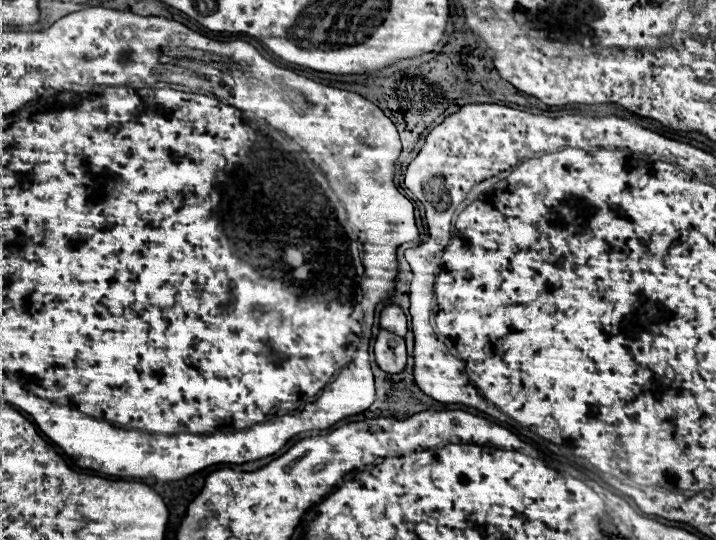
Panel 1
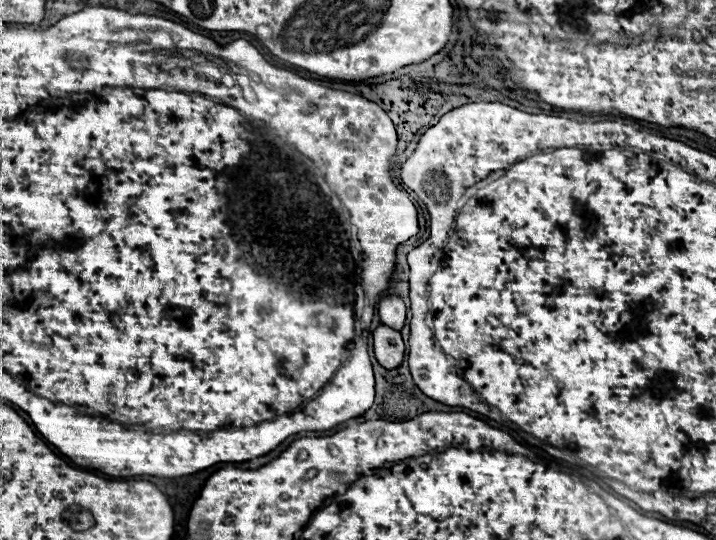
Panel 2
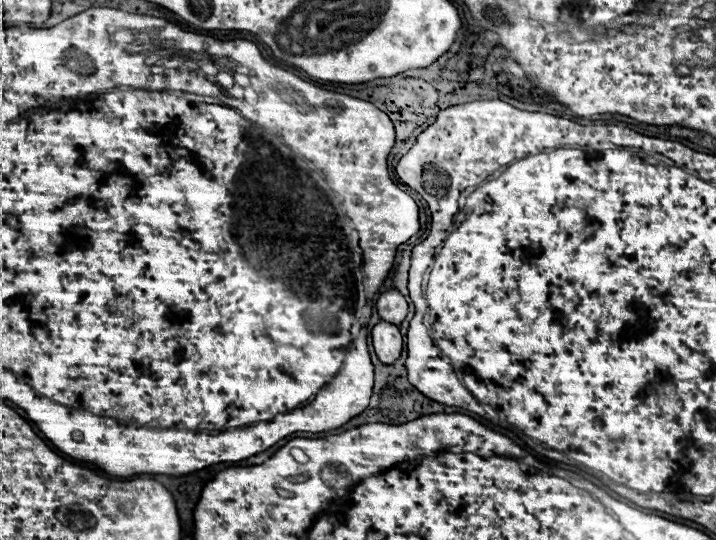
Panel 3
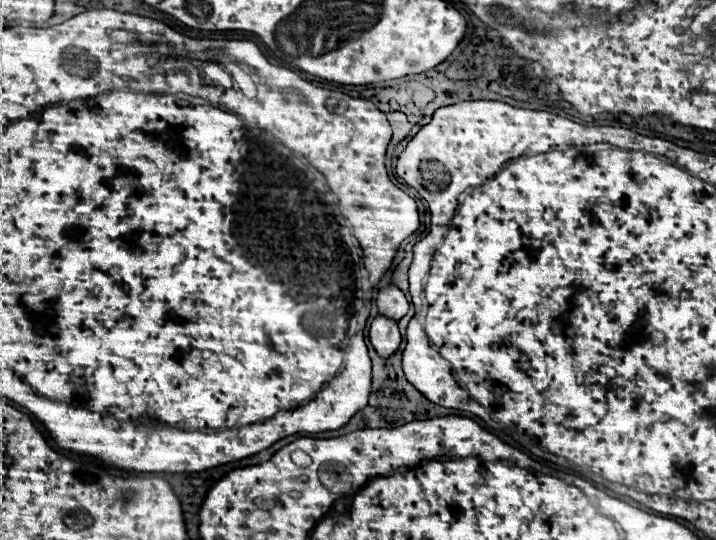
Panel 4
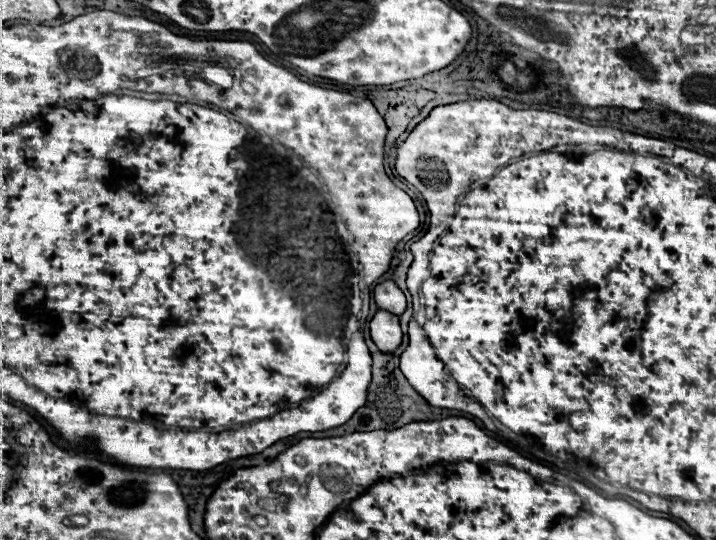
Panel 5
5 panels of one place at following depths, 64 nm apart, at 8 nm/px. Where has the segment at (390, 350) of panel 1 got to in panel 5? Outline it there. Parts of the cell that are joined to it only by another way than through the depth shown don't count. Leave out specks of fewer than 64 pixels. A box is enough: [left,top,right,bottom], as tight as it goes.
[370,310,402,354]

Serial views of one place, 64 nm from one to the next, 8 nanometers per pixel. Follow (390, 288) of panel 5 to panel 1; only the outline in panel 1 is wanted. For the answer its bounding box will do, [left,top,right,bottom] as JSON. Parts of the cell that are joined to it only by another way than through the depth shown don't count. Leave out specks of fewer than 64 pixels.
[380,304,408,338]

